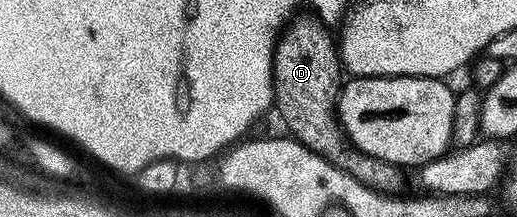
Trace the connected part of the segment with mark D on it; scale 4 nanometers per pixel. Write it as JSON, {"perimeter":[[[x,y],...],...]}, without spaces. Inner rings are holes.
{"perimeter":[[[309,16],[294,19],[280,33],[273,49],[271,85],[275,108],[277,106],[281,111],[292,138],[305,144],[310,152],[319,153],[334,168],[351,174],[351,178],[358,180],[364,188],[386,194],[400,193],[402,169],[398,165],[368,156],[349,143],[336,113],[339,85],[343,80],[339,48],[334,37],[333,40],[329,37],[330,29],[321,20]]]}

